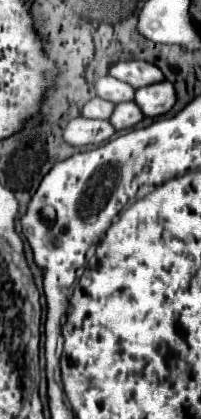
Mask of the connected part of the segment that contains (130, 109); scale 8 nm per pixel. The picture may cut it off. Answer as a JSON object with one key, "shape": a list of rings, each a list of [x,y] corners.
{"shape":[[[120,102],[114,106],[114,112],[110,116],[110,124],[116,130],[126,130],[132,128],[134,124],[138,124],[144,118],[144,114],[140,112],[140,108],[136,106],[136,102]]]}

